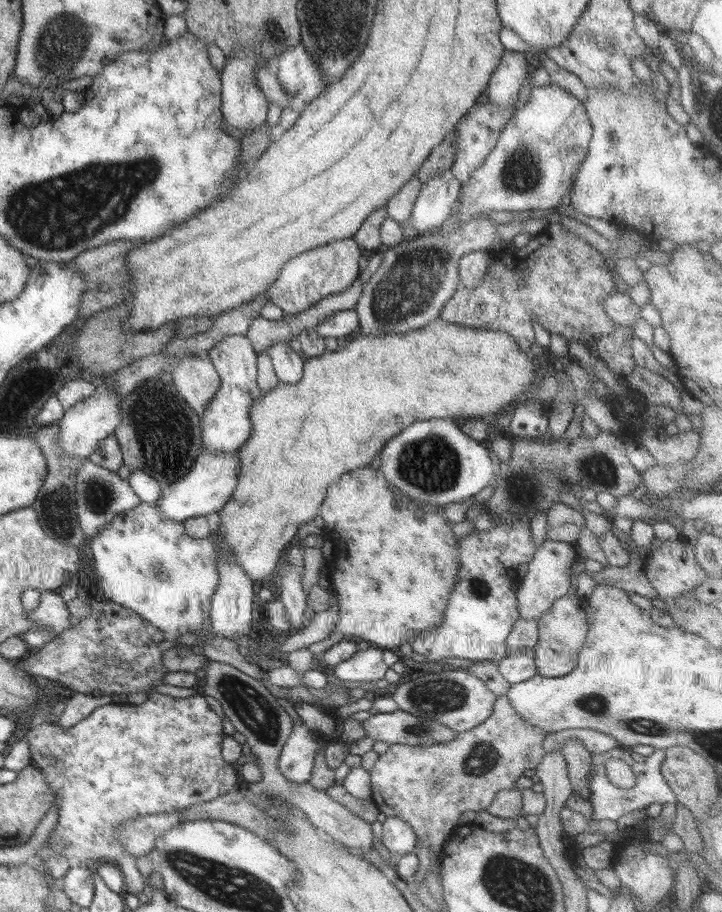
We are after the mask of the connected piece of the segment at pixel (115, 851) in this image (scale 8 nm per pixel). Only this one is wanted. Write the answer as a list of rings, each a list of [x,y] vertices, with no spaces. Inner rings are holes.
[[[150,692],[147,700],[140,705],[129,702],[110,702],[110,704],[104,704],[104,706],[96,708],[90,716],[86,716],[84,720],[80,720],[78,724],[74,724],[72,728],[62,728],[62,726],[52,722],[42,723],[28,728],[26,734],[19,740],[26,739],[28,750],[30,751],[30,762],[45,776],[48,787],[56,793],[53,804],[58,805],[58,826],[56,826],[56,829],[50,834],[50,838],[48,838],[46,844],[44,844],[44,846],[47,846],[45,852],[41,852],[39,855],[43,865],[48,862],[48,859],[54,857],[55,854],[65,856],[65,859],[75,866],[84,866],[86,864],[94,866],[98,863],[115,864],[122,870],[124,881],[126,881],[124,894],[136,896],[137,893],[145,892],[145,878],[138,871],[136,858],[132,857],[129,852],[126,852],[119,844],[117,834],[115,834],[115,828],[117,828],[120,823],[124,823],[124,821],[128,821],[128,819],[136,819],[138,816],[162,812],[170,813],[201,802],[214,800],[220,795],[232,790],[237,790],[242,783],[240,773],[231,766],[231,763],[224,760],[222,756],[222,741],[224,741],[224,737],[226,736],[222,728],[223,719],[214,713],[214,710],[208,705],[204,697],[205,696],[196,694],[190,698],[176,698],[175,696]]]

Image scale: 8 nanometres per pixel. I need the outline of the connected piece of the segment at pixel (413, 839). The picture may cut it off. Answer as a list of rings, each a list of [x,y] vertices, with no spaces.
[[[387,816],[382,823],[386,849],[395,855],[402,856],[412,852],[417,846],[417,834],[410,824],[400,817]]]

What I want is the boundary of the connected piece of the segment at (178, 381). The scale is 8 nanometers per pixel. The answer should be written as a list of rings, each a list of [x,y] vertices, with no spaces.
[[[209,356],[185,357],[171,369],[171,374],[178,395],[201,418],[221,386],[219,373]]]

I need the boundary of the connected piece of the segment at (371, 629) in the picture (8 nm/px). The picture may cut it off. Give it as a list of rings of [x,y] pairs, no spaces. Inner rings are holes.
[[[358,467],[350,472],[344,473],[340,480],[332,485],[327,493],[326,499],[319,507],[319,515],[324,519],[324,531],[326,538],[333,542],[338,548],[338,552],[334,556],[334,566],[336,570],[332,570],[329,576],[331,581],[332,592],[337,596],[339,605],[338,621],[336,621],[336,632],[341,632],[343,637],[362,638],[362,641],[367,641],[373,646],[379,646],[381,649],[400,648],[400,645],[406,642],[411,643],[412,640],[421,632],[433,630],[442,623],[444,611],[448,607],[448,597],[450,591],[454,587],[454,583],[458,581],[460,570],[460,539],[452,530],[452,522],[446,518],[441,508],[428,507],[422,502],[412,500],[410,497],[400,493],[400,490],[393,486],[391,482],[386,480],[386,476],[379,469],[368,467]]]

